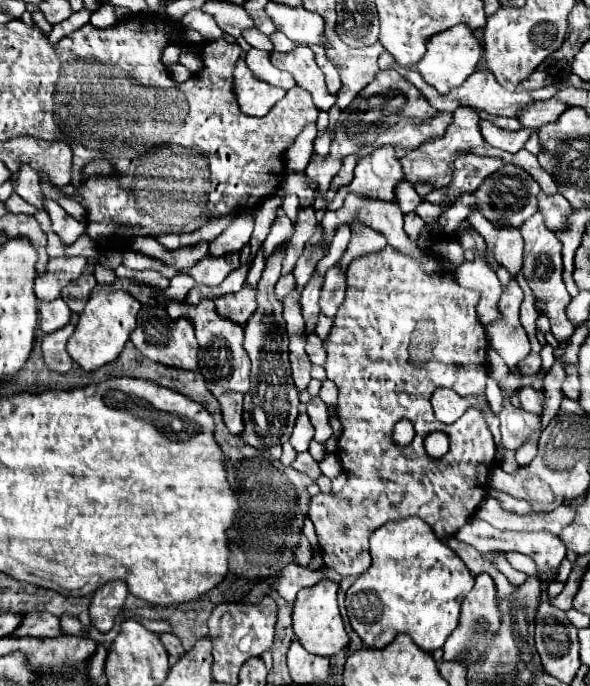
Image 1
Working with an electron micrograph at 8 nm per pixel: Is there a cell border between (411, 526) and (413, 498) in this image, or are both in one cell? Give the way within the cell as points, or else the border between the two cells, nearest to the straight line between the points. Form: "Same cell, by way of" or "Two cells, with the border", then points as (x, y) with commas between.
Two cells, with the border (356, 578), (365, 573), (371, 565), (369, 536), (387, 522), (411, 516), (421, 517), (430, 525), (434, 533), (441, 540), (444, 540)

